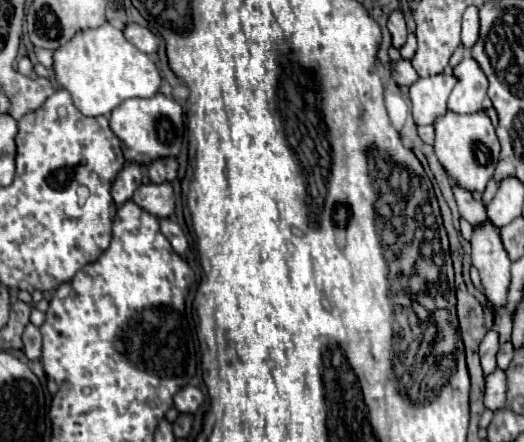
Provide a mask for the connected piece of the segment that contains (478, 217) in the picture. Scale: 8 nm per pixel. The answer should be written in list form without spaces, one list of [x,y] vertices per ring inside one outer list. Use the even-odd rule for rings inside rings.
[[[452,185],[454,189],[454,197],[458,201],[458,209],[460,209],[460,215],[464,219],[468,219],[472,223],[472,227],[482,227],[484,223],[488,223],[488,215],[486,215],[486,209],[484,205],[478,205],[474,199],[472,199],[472,193],[466,191],[466,189],[460,189],[456,185]]]

